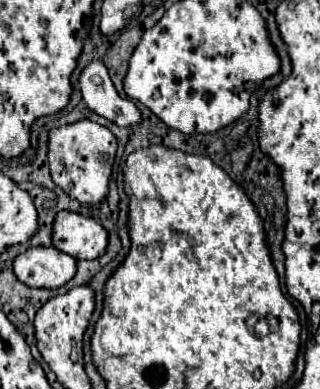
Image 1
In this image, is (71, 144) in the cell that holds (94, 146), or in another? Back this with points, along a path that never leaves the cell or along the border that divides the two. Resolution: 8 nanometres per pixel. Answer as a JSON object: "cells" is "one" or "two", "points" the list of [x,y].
{"cells":"one","points":[[82,144]]}

